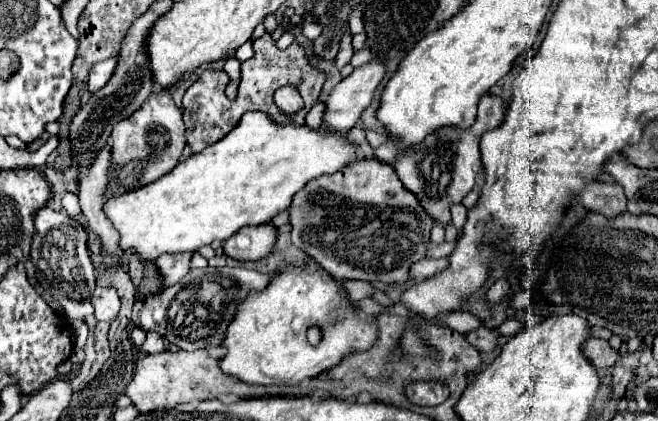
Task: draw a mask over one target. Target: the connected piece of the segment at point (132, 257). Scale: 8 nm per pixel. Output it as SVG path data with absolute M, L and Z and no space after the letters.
M126 251L124 265L128 265L128 275L130 275L132 283L140 285L140 281L142 281L142 269L144 269L144 263L140 261L140 257L136 253L132 253L132 251Z

